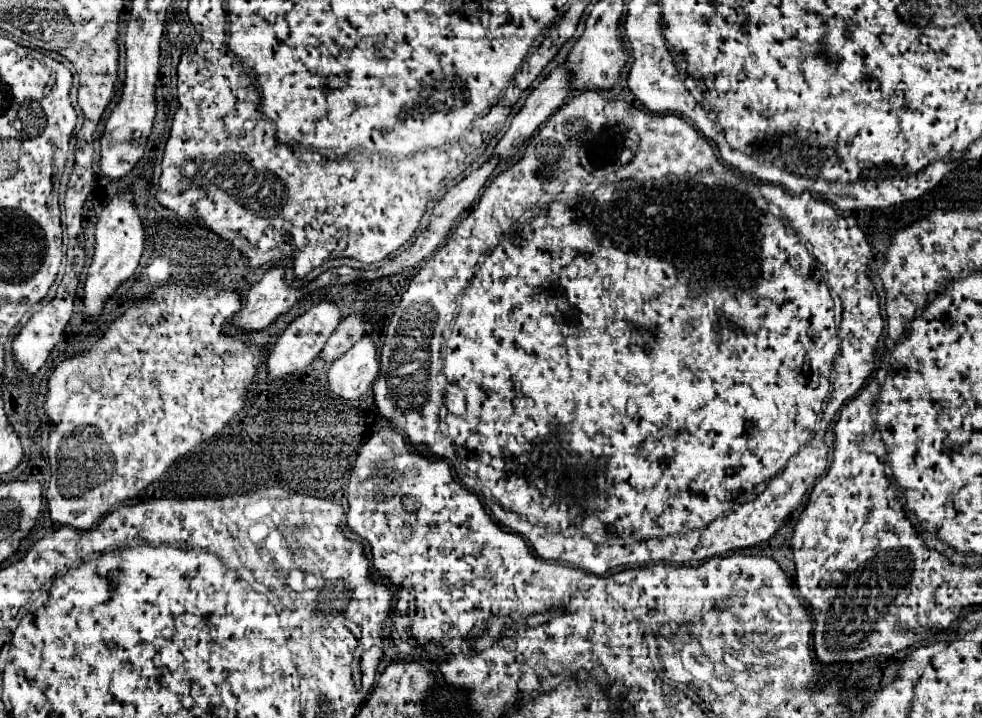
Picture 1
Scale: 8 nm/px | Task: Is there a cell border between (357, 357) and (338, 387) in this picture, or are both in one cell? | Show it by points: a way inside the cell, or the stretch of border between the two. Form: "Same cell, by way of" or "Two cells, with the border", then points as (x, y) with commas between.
Same cell, by way of (351, 373)

